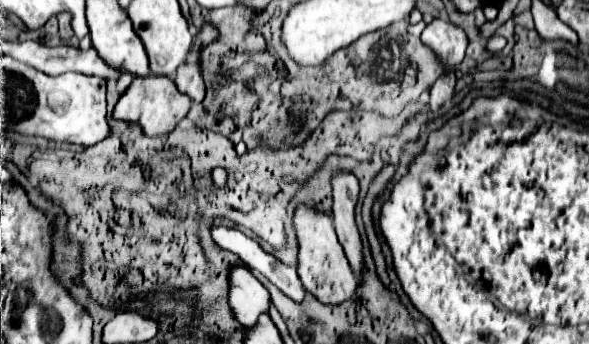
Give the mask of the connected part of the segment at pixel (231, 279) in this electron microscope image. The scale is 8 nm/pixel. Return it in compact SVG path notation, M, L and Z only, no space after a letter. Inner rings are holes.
M236 265L228 269L228 305L238 323L252 327L260 313L268 313L270 295L244 265Z

